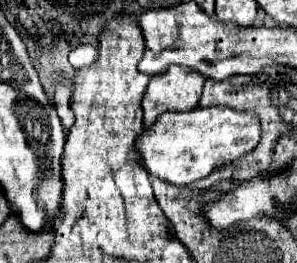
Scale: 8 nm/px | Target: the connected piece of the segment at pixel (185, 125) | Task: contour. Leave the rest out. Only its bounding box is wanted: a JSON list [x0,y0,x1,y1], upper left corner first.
[137,106,261,186]

